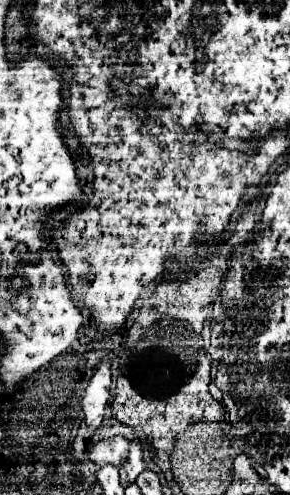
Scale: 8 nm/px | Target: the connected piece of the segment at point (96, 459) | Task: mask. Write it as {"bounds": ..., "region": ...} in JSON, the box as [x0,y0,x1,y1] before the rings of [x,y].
{"bounds":[89,437,129,467],"region":[[[113,437],[113,439],[99,441],[99,443],[91,449],[89,459],[91,459],[97,467],[103,467],[103,465],[121,467],[121,465],[127,461],[127,455],[129,455],[129,441],[123,439],[123,437]]]}

